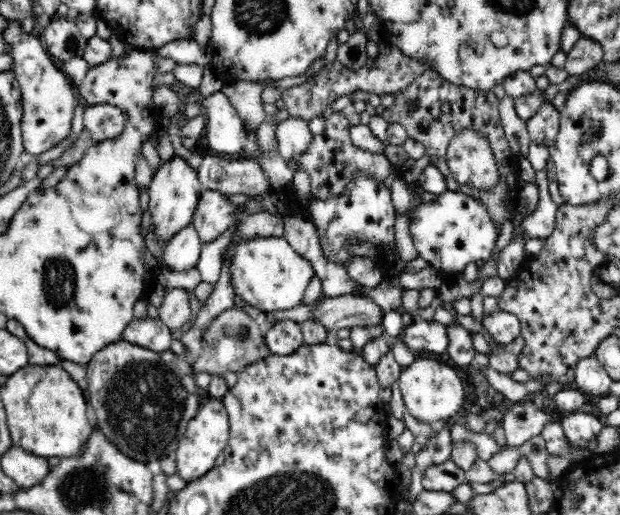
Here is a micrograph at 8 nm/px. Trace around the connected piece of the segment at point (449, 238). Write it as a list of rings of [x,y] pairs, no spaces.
[[[449,188],[439,194],[435,203],[421,204],[415,213],[408,214],[417,253],[435,270],[462,273],[465,265],[473,260],[486,262],[493,254],[499,238],[497,221],[481,198]]]

